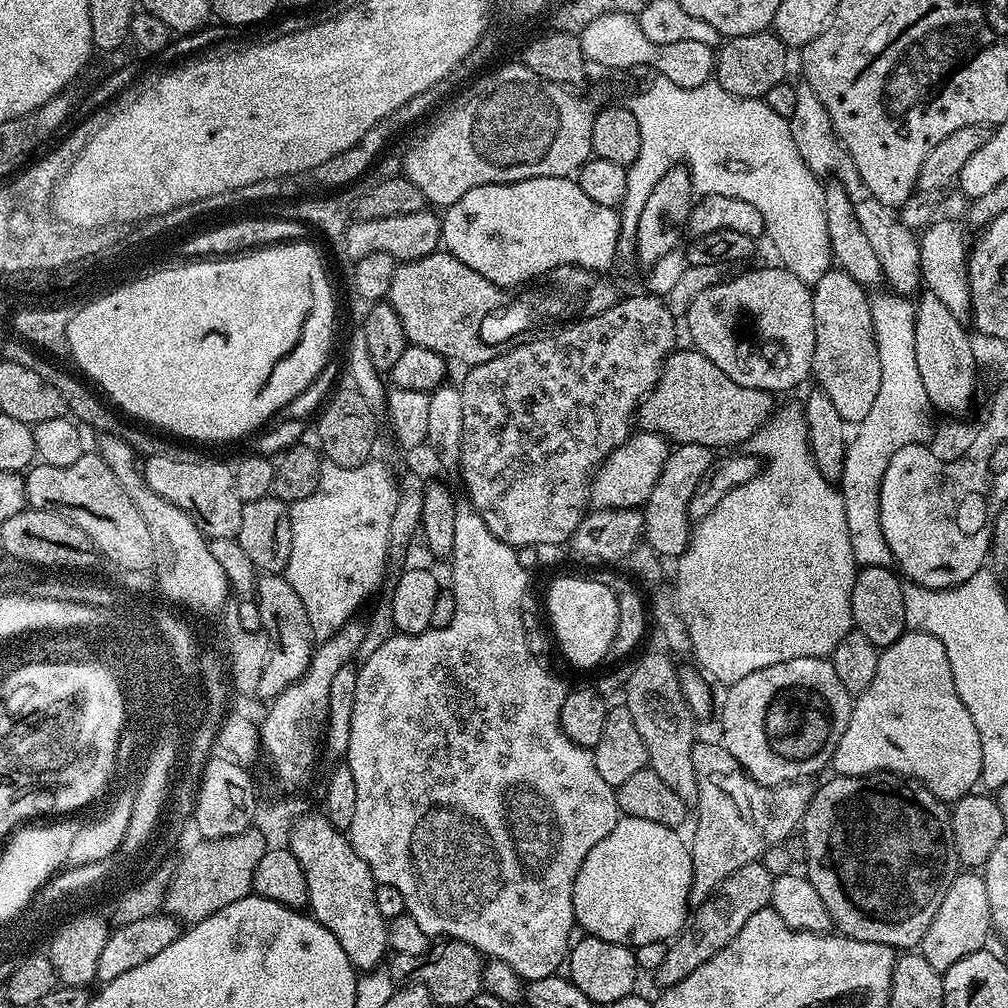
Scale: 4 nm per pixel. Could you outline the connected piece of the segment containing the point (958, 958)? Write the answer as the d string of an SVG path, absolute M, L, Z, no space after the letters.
M960 870L957 871L954 882L950 882L950 890L946 890L946 898L942 898L942 906L938 906L938 911L934 914L934 922L926 926L926 934L920 939L918 952L926 958L926 962L930 962L930 966L934 966L934 970L943 974L946 970L950 970L950 966L954 966L954 962L962 962L966 954L985 951L987 944L984 943L987 942L988 935L991 937L993 932L990 898L986 895L983 875L976 870Z

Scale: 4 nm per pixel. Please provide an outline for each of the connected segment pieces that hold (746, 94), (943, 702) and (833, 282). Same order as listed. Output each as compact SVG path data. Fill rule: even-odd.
M771 30L725 39L715 53L715 83L720 84L722 90L732 96L741 96L744 100L761 99L766 90L785 83L787 76L784 75L788 72L787 54L789 55L786 46Z
M905 631L898 642L883 649L878 658L878 670L870 686L855 697L842 742L832 755L831 771L838 776L863 776L865 774L891 774L923 784L938 799L955 802L969 795L980 784L982 774L982 738L970 710L962 706L950 674L950 658L938 638L925 632Z
M830 270L826 274L822 274L822 278L818 278L816 283L811 285L812 305L814 306L814 326L816 333L814 334L814 358L812 359L811 375L816 376L819 391L825 392L830 398L830 403L838 410L838 414L842 414L845 425L858 426L866 418L866 414L870 414L870 409L874 407L874 398L878 398L878 386L882 386L882 362L878 362L878 346L876 345L876 331L872 325L872 315L870 314L870 296L865 285L854 282L854 278L850 278L850 274L839 270Z

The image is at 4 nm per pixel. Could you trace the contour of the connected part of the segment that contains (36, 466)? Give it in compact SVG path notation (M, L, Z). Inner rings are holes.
M86 454L70 466L33 463L27 469L24 481L29 508L58 512L65 516L90 537L97 553L113 557L134 570L153 567L156 555L150 529L142 514L138 514L138 506L134 506L130 494L122 490L122 482L114 478L114 470L106 466L99 454Z

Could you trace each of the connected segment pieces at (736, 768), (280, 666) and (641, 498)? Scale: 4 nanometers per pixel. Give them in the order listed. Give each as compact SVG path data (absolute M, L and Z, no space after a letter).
M701 739L694 746L692 757L694 758L694 778L698 778L698 802L694 806L694 820L696 816L696 829L694 829L692 832L692 840L690 836L690 851L692 854L692 889L688 895L688 902L689 905L699 906L707 902L709 896L715 892L718 885L726 878L730 878L730 874L734 874L734 870L742 870L742 866L757 863L766 850L770 850L771 847L776 845L783 845L784 841L801 827L804 815L808 809L808 804L810 801L812 801L812 793L814 788L813 785L808 785L811 784L808 782L779 784L775 789L768 788L765 784L760 784L756 780L753 780L752 777L745 772L743 766L741 766L741 764L739 764L738 761L734 759L729 752L727 752L723 743L720 742L711 744L710 741Z
M264 574L255 581L254 597L256 596L256 612L260 615L259 627L266 634L268 639L268 657L266 666L262 666L262 678L258 678L258 690L256 696L264 699L264 702L271 702L286 686L298 682L304 671L310 666L314 651L314 637L310 630L310 618L306 618L306 606L302 606L302 598L290 586L288 577L283 574Z
M643 430L633 431L631 436L615 448L592 477L592 485L588 491L593 509L600 508L635 508L643 509L650 498L650 490L654 490L654 482L658 482L658 474L662 474L662 466L670 451L669 441L656 432Z

